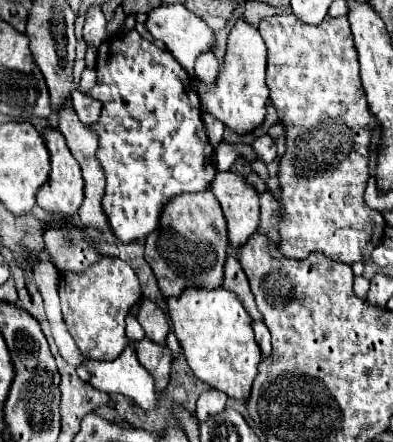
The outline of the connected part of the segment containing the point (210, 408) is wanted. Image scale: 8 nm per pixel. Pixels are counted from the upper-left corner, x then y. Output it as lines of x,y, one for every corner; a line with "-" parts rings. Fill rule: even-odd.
207,389
207,391
201,394
199,401
201,401
201,407
199,407
199,403
197,403
195,415
197,415
199,423
205,423
211,415
221,413
221,411
225,409
227,395
223,395
221,391
215,391
215,389
-
203,407
205,407
205,409
203,409

